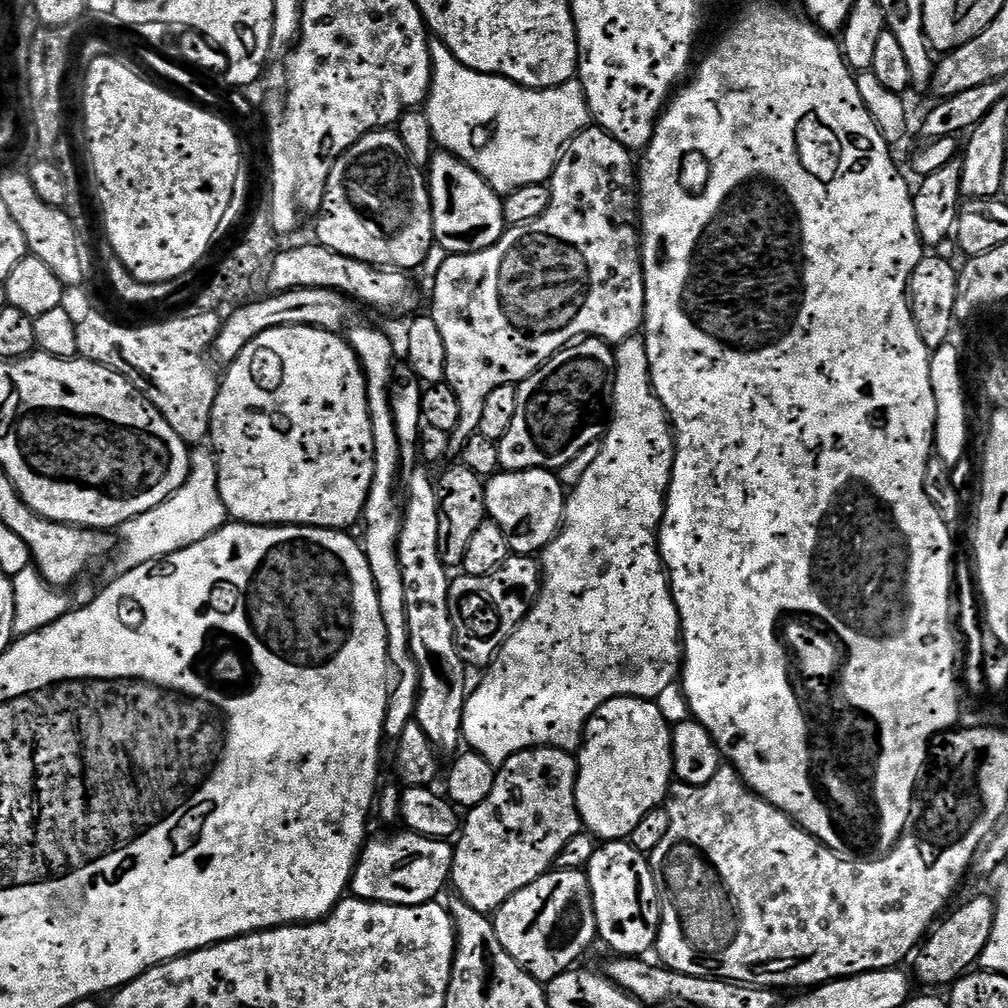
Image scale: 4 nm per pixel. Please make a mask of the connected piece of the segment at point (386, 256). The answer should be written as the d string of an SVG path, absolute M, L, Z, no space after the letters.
M377 130L368 132L354 146L350 146L350 150L346 150L346 154L342 154L342 158L336 160L334 170L330 170L330 178L326 182L326 194L324 201L320 207L316 220L316 236L315 239L330 250L334 250L338 254L346 254L346 258L354 258L361 260L367 264L375 264L389 270L409 270L408 268L419 269L424 263L426 254L434 243L432 234L432 197L428 191L428 182L425 173L413 164L406 146L402 146L402 138L397 136L392 130Z

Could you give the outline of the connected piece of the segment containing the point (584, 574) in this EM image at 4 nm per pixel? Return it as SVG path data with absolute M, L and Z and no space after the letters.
M639 335L631 336L615 345L616 377L612 383L612 406L610 423L604 439L599 441L601 449L598 458L594 459L582 480L567 493L564 501L564 522L560 525L560 533L552 539L544 551L539 553L542 583L540 594L531 610L524 615L524 621L510 634L492 663L488 665L480 685L467 693L464 702L464 735L463 743L469 749L493 766L499 766L519 752L529 752L531 748L560 748L563 752L575 753L584 739L584 728L588 720L606 702L616 696L637 696L640 700L655 700L666 686L677 683L682 672L682 637L680 634L680 615L678 606L672 597L672 588L668 584L668 574L664 571L664 563L660 561L658 537L660 523L664 517L664 498L668 495L668 487L672 481L672 463L676 457L674 433L662 402L652 388L650 362L646 354L646 346Z

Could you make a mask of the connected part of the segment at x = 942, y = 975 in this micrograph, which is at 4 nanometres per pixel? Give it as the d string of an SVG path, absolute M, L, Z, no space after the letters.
M991 895L976 896L973 900L966 901L957 912L951 912L949 911L929 931L915 957L917 981L920 979L924 984L945 984L945 986L955 984L979 961L982 950L986 948L986 942L990 940L990 930L994 930L996 913L996 902Z

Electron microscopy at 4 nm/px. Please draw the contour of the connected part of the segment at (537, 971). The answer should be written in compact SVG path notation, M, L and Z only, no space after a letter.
M559 869L546 873L542 878L530 882L530 886L518 890L518 894L506 898L506 902L502 902L502 906L494 913L494 923L502 950L506 950L506 954L510 954L510 958L514 958L514 962L526 970L526 974L541 982L558 978L558 974L569 971L577 963L575 960L598 940L587 871Z

